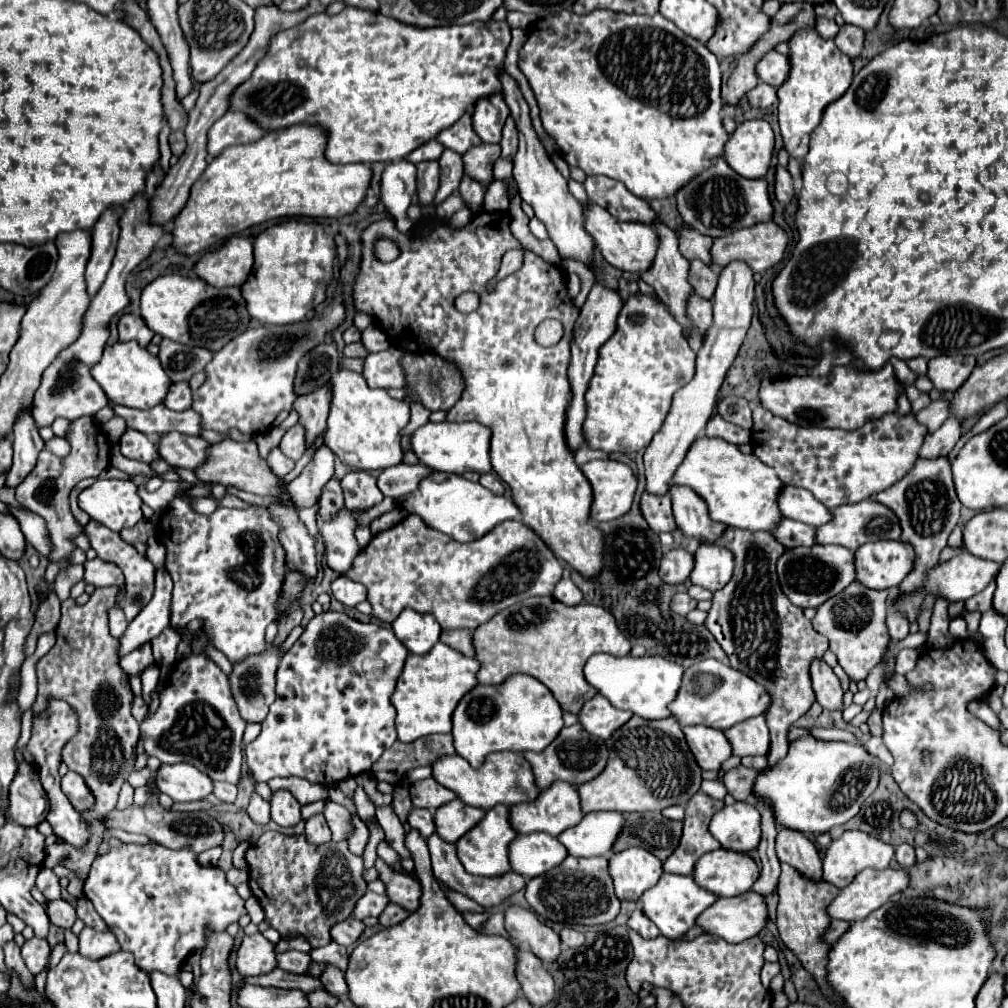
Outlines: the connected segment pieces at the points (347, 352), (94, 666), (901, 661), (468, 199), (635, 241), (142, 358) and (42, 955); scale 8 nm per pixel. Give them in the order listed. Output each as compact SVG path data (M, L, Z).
M361 341L346 345L343 354L349 358L362 358L365 359L369 352L365 349Z
M117 586L97 588L89 602L79 606L75 600L65 600L61 604L61 622L57 626L57 644L37 663L38 692L33 704L34 714L47 708L47 700L51 697L61 698L67 702L77 718L79 732L67 740L63 746L61 758L69 766L69 770L83 776L89 792L95 802L89 810L81 812L89 828L89 840L83 846L61 844L57 850L45 850L45 866L53 868L57 864L75 872L79 880L85 880L91 868L91 862L97 856L97 850L103 842L103 834L107 830L105 820L109 812L115 808L119 790L127 776L135 766L135 748L139 740L139 722L129 714L133 694L129 688L129 678L121 674L121 666L117 660L117 640L109 634L107 614L113 608L117 598Z
M901 650L897 656L897 674L907 674L917 666L919 652L917 650Z
M463 178L461 186L459 186L459 194L465 202L465 208L469 212L479 212L481 204L483 204L483 196L485 196L485 188L479 182L473 182L471 178Z
M589 204L585 208L585 230L589 230L589 234L593 236L597 248L601 250L603 258L623 270L623 272L633 272L633 274L643 274L651 268L653 258L657 254L659 248L659 236L653 228L649 226L641 226L639 222L617 222L615 218L609 218L609 214L605 214L605 210Z
M117 342L113 346L107 346L103 350L101 360L91 370L93 378L101 384L105 394L113 404L137 408L137 410L149 410L157 404L163 404L165 394L171 388L171 380L165 374L161 360L147 352L147 348L141 348L137 342Z
M31 938L25 942L21 948L21 956L31 970L33 976L45 972L49 968L49 956L51 956L51 946L45 938Z

